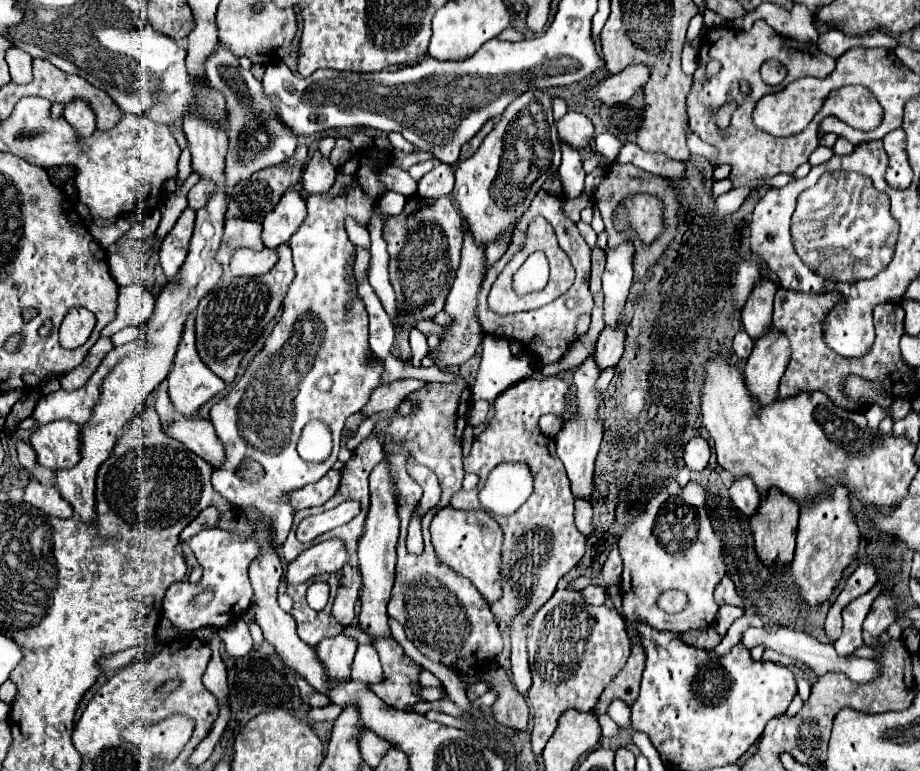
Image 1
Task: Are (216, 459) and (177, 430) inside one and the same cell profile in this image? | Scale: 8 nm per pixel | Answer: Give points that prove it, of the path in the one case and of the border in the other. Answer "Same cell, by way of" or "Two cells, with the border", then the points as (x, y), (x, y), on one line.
Same cell, by way of (208, 444)

